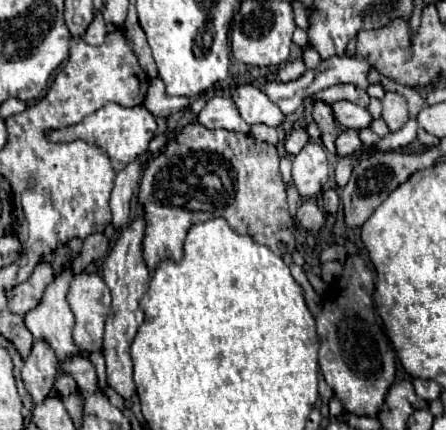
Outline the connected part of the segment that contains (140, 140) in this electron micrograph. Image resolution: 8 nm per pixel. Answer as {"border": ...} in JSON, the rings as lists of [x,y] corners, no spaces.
{"border":[[[109,103],[103,109],[95,111],[93,115],[85,117],[85,121],[79,123],[79,125],[47,131],[47,139],[51,139],[53,143],[69,143],[69,141],[75,141],[75,139],[95,143],[95,145],[99,145],[101,149],[107,151],[115,171],[121,171],[129,161],[133,161],[139,153],[143,153],[147,149],[149,141],[155,137],[155,131],[157,131],[155,117],[143,105],[121,107],[117,103]]]}

